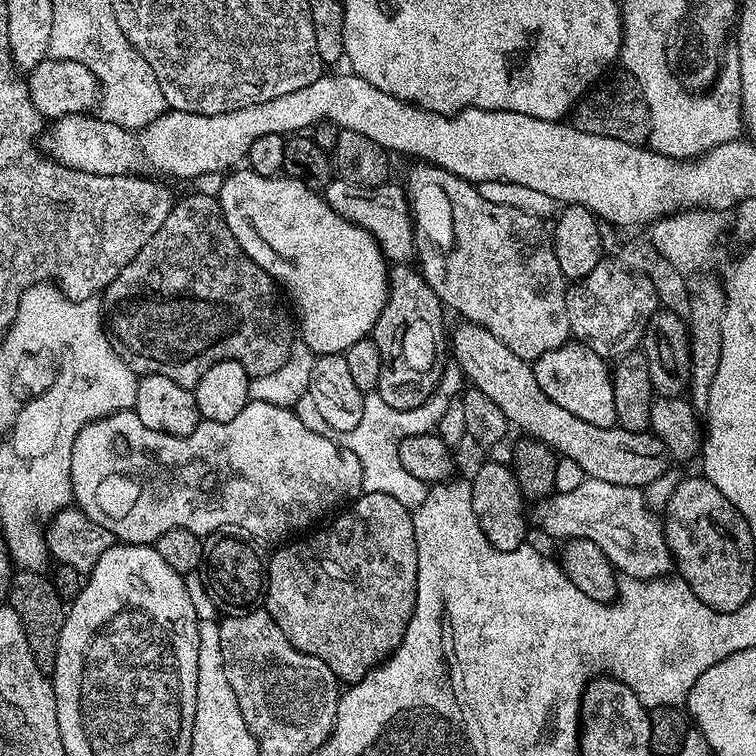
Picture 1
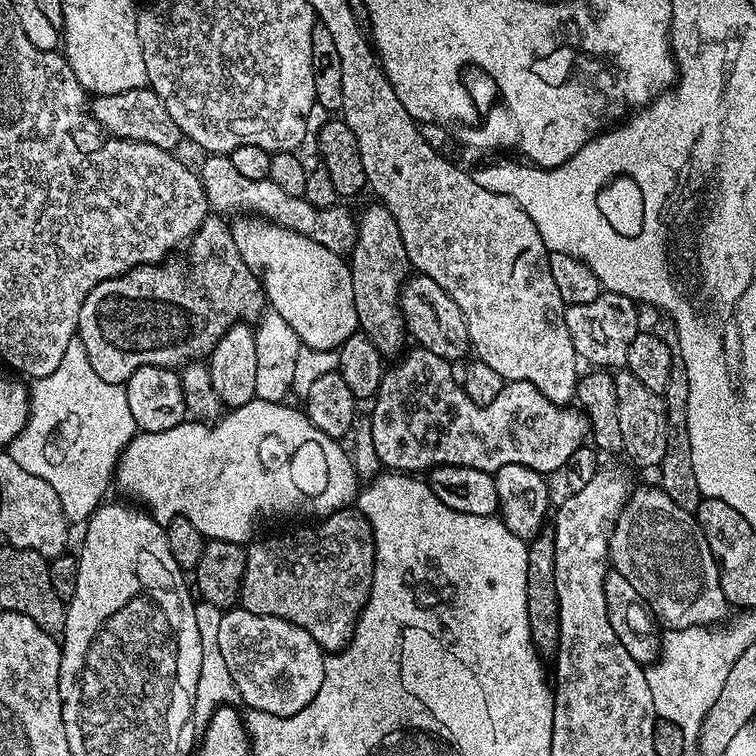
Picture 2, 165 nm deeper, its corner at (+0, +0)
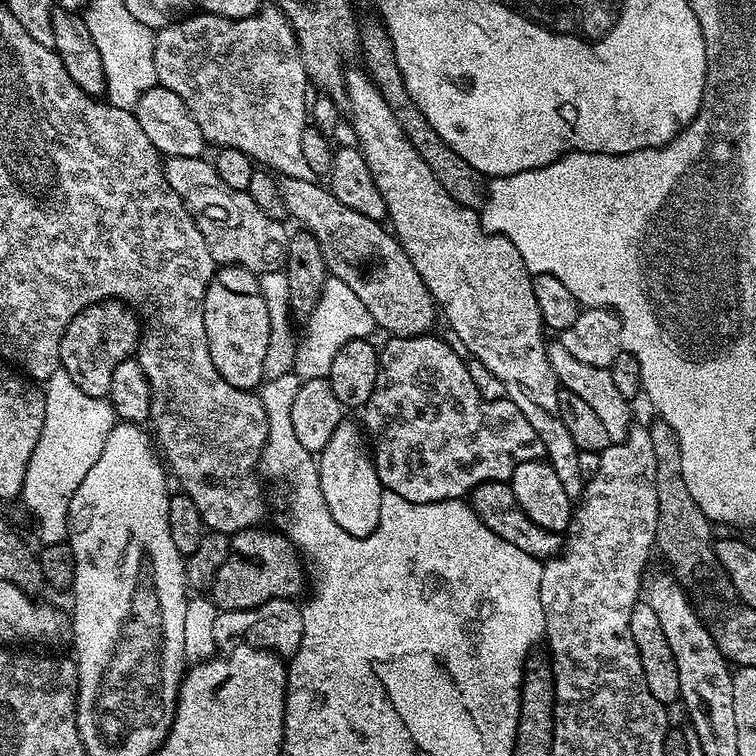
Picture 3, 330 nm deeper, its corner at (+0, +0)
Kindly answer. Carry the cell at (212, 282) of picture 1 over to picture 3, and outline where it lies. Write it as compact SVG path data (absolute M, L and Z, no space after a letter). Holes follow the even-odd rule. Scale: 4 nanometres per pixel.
M115 298L101 300L99 304L91 304L83 308L66 326L60 343L61 369L70 374L70 378L74 380L74 386L78 386L82 394L107 397L110 390L110 378L114 378L114 366L118 366L118 362L129 359L135 353L132 352L135 348L137 351L141 340L142 324L136 313L127 304Z

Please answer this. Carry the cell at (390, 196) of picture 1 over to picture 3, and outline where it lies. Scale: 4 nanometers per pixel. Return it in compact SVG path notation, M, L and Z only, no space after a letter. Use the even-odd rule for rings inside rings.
M170 156L163 161L163 166L166 182L172 187L174 194L178 194L178 198L182 198L185 208L196 217L196 225L202 230L202 234L206 238L206 246L212 257L216 259L217 265L245 268L261 274L279 269L285 263L288 255L289 229L284 229L277 217L263 212L252 201L248 192L235 192L227 188L218 178L215 163L211 159L204 156L194 158Z

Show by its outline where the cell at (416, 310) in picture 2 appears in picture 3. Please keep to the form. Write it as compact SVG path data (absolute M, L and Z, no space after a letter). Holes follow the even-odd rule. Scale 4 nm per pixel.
M280 176L278 187L285 213L289 217L292 215L297 220L297 225L312 232L312 237L316 239L322 250L329 273L346 282L347 286L358 294L359 301L369 310L375 327L380 332L381 330L388 332L384 334L389 337L427 336L435 329L432 327L435 326L436 320L438 321L436 301L429 294L428 287L422 282L418 270L414 270L400 241L381 221L366 218L366 214L358 214L358 210L350 210L350 206L342 206L342 202L334 198L332 191L315 179L299 180L289 176Z

